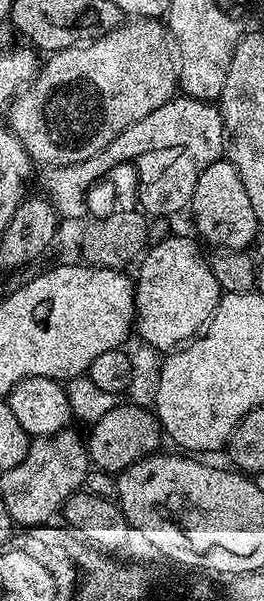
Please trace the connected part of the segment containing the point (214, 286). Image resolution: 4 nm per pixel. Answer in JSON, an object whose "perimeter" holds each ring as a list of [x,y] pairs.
{"perimeter":[[[172,233],[158,238],[157,244],[154,242],[144,252],[140,260],[141,268],[138,269],[137,275],[135,274],[136,334],[141,334],[151,346],[158,347],[159,350],[165,351],[164,353],[172,352],[178,345],[192,340],[213,318],[213,311],[219,305],[223,294],[212,272],[210,260],[207,257],[205,259],[204,253],[201,252],[202,244],[196,238],[193,239],[188,239],[185,235],[172,235]]]}

